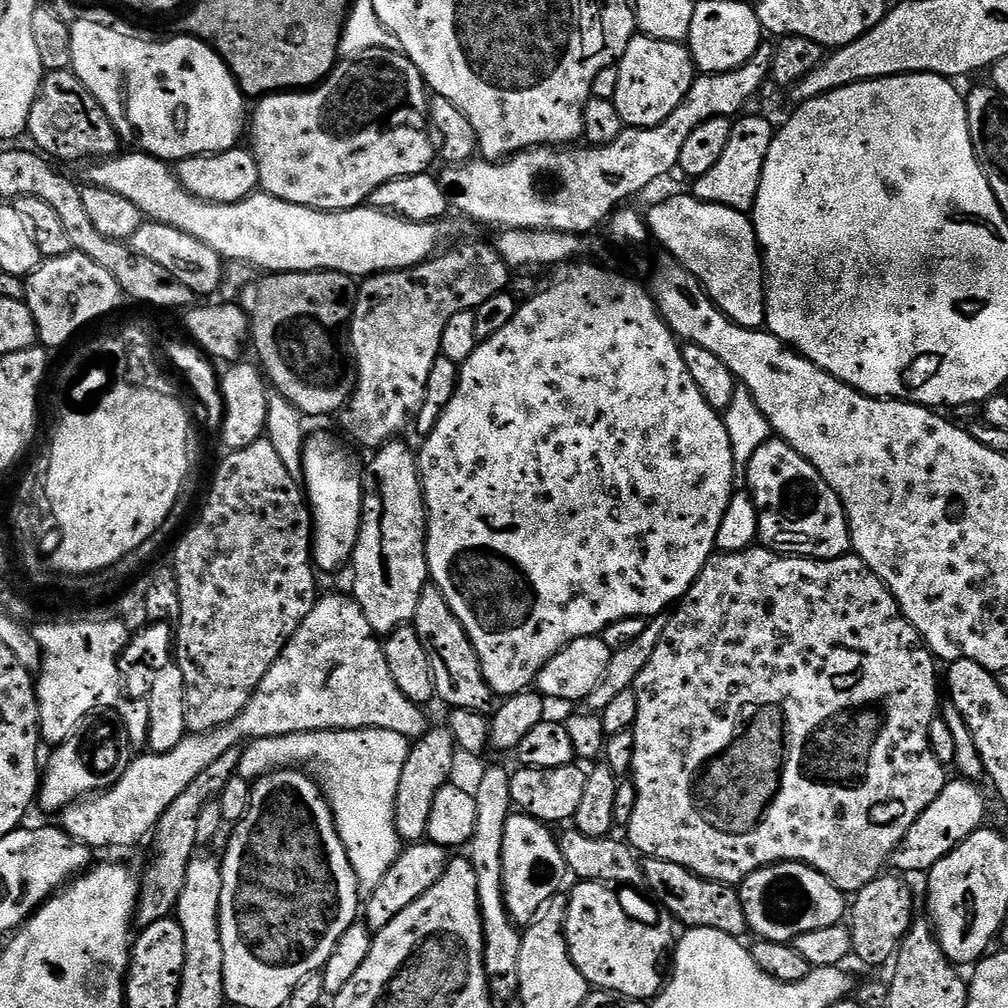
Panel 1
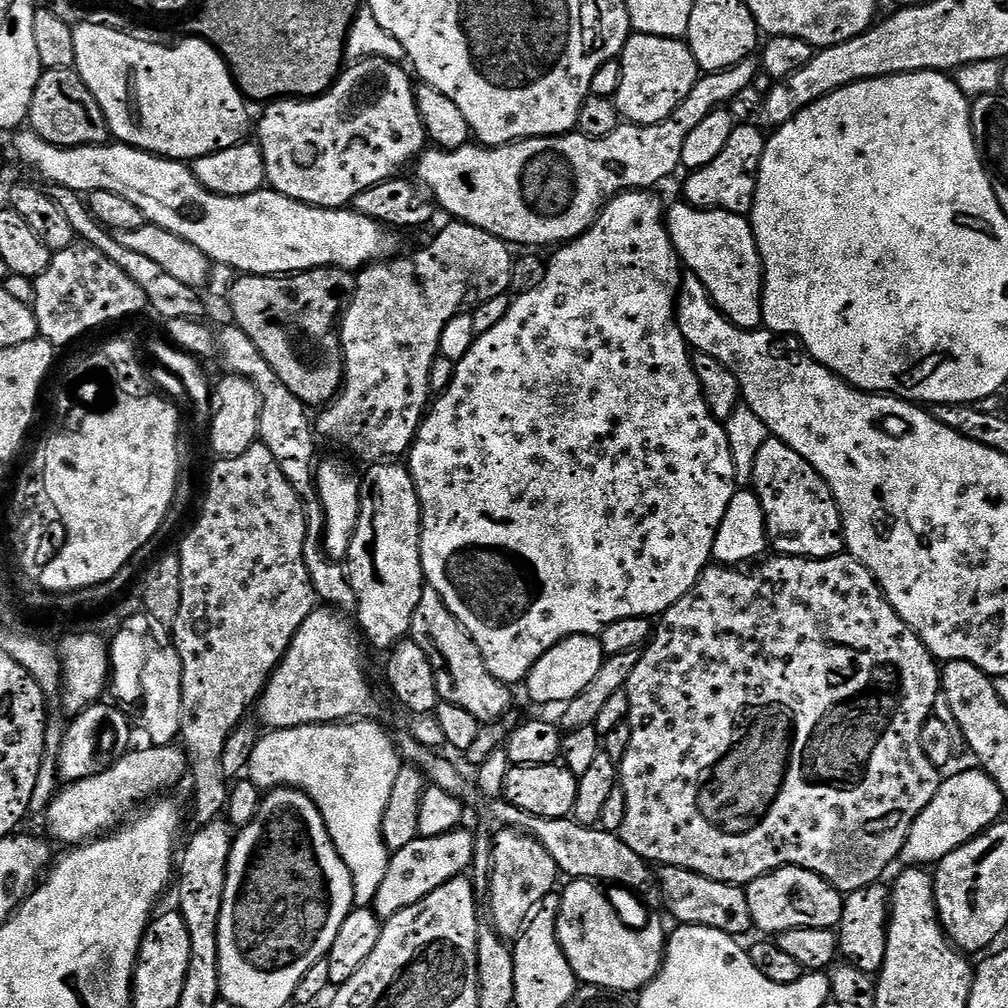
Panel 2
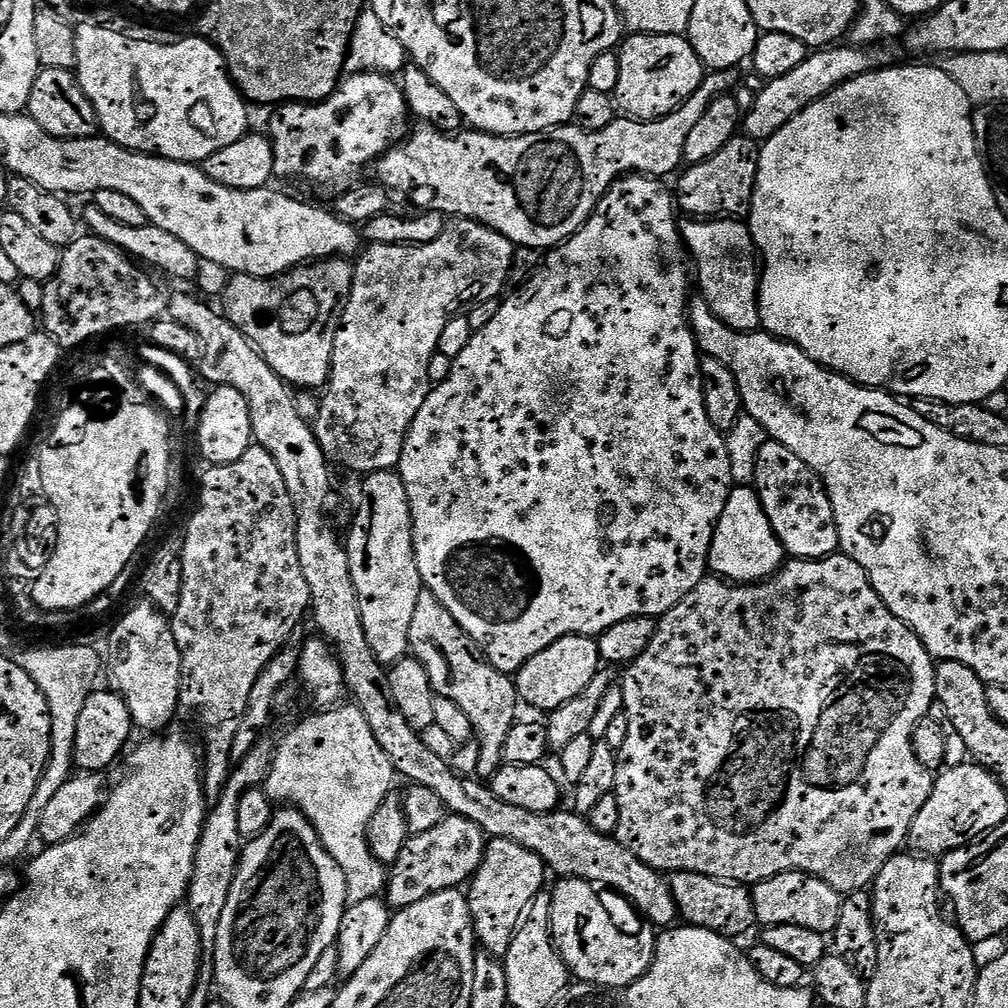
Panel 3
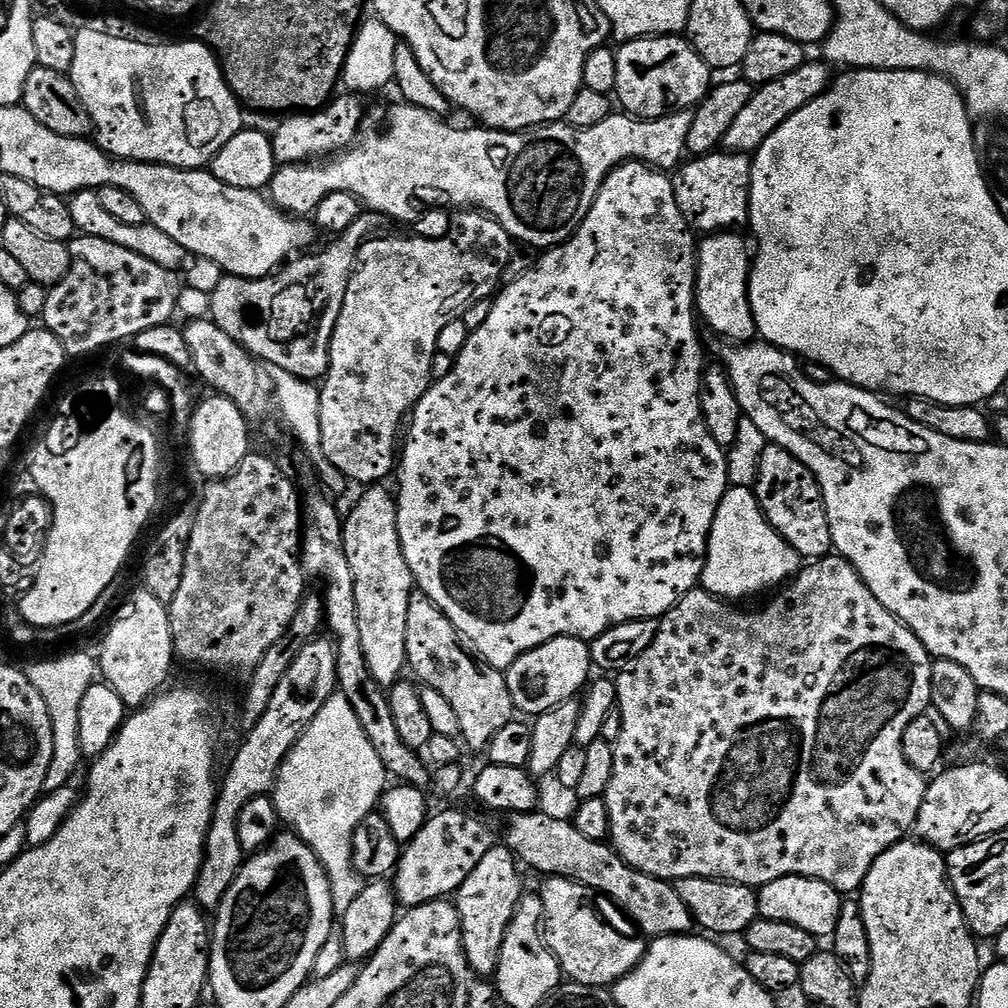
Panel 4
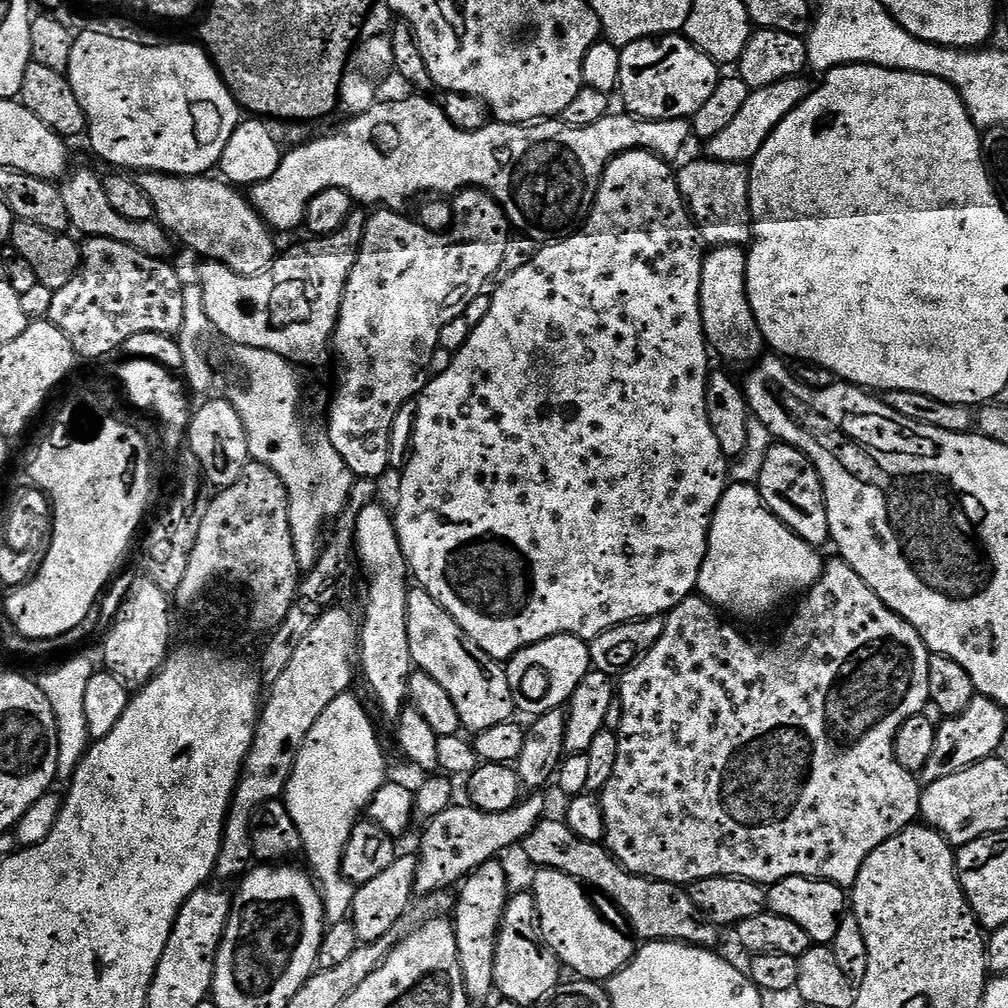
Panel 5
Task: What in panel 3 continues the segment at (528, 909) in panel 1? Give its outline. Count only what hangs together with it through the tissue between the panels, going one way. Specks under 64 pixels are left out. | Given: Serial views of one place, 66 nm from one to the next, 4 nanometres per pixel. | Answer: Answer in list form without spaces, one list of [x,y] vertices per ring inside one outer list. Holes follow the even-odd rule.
[[[489,839],[487,843],[484,861],[481,864],[479,861],[470,880],[472,889],[467,889],[466,895],[479,947],[489,956],[502,958],[510,950],[510,942],[536,901],[536,895],[545,891],[546,866],[538,854],[526,850],[526,846],[518,846],[518,842]]]

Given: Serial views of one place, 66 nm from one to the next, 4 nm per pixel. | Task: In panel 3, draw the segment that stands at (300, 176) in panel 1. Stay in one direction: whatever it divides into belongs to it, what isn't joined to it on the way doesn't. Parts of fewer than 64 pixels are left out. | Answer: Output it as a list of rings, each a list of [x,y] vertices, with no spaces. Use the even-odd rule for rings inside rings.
[[[382,72],[349,75],[341,79],[339,88],[327,100],[289,102],[277,112],[280,113],[273,118],[270,131],[275,175],[305,180],[320,188],[353,187],[364,168],[371,169],[410,131],[410,111],[404,91],[391,75]]]

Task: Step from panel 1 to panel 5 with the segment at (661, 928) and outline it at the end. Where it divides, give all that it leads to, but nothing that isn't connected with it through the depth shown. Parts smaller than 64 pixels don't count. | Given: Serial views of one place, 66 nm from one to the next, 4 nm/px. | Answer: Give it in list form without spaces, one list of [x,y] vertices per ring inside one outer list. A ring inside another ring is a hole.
[[[546,868],[535,874],[536,881],[530,892],[536,901],[538,927],[545,944],[552,949],[561,965],[577,977],[597,982],[611,980],[630,963],[634,955],[633,937],[626,931],[624,915],[618,910],[613,911],[612,921],[608,921],[592,905],[585,885],[565,872]]]

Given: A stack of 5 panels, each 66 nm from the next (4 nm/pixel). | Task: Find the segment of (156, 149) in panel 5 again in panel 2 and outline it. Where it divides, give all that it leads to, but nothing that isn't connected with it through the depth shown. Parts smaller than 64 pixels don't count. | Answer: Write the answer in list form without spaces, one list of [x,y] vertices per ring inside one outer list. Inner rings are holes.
[[[89,23],[76,24],[72,33],[76,73],[90,94],[94,94],[98,106],[102,106],[108,131],[119,143],[140,148],[143,152],[154,152],[167,160],[194,162],[211,152],[232,148],[247,137],[244,136],[248,132],[246,97],[243,92],[232,89],[226,63],[220,63],[214,53],[207,52],[205,44],[184,44],[183,48],[174,50],[148,48]]]

